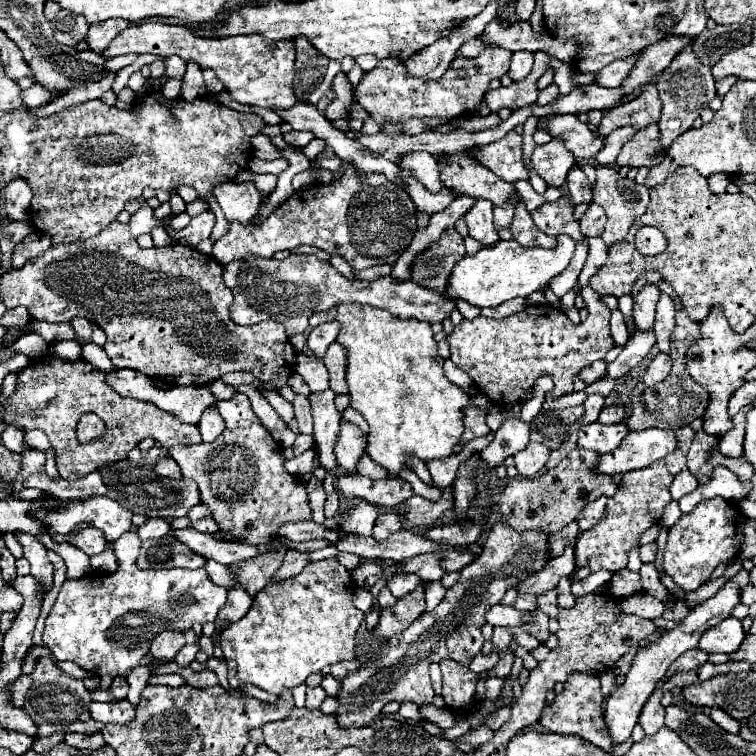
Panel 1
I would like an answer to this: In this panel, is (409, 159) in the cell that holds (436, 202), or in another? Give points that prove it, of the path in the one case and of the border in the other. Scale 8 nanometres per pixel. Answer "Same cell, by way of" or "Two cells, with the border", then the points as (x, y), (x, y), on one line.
Two cells, with the border (402, 168), (412, 173), (413, 177), (416, 177), (417, 181), (421, 182), (421, 185), (426, 186), (433, 193), (446, 188)

